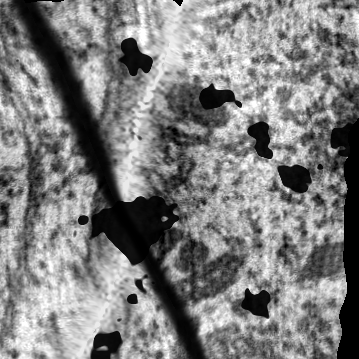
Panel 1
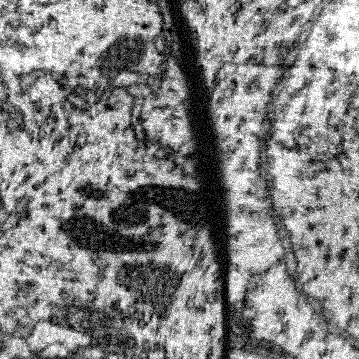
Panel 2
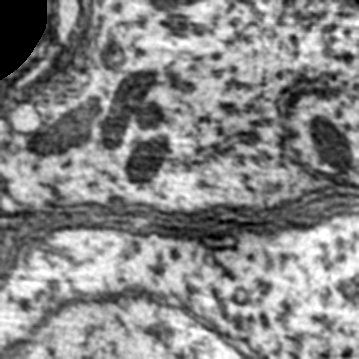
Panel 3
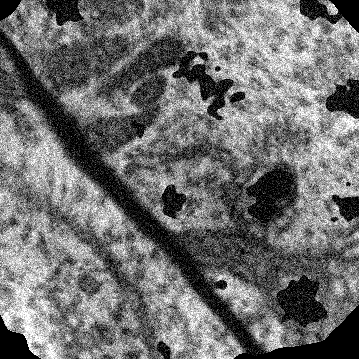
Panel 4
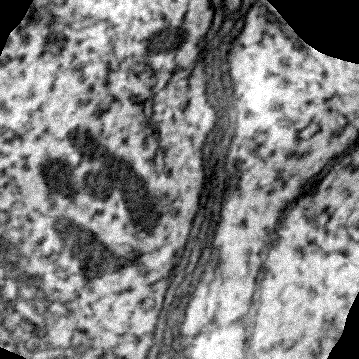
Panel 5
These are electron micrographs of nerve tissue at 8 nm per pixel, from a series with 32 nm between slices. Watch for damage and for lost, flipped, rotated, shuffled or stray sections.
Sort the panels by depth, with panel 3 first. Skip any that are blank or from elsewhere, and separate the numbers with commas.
3, 1, 4, 2, 5

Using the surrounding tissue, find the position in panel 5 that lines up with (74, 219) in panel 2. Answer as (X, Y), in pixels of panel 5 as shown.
(56, 163)

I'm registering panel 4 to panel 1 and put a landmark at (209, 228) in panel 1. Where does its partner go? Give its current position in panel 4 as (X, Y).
(180, 93)

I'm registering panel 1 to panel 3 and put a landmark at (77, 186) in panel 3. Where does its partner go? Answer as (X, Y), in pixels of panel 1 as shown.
(149, 310)

